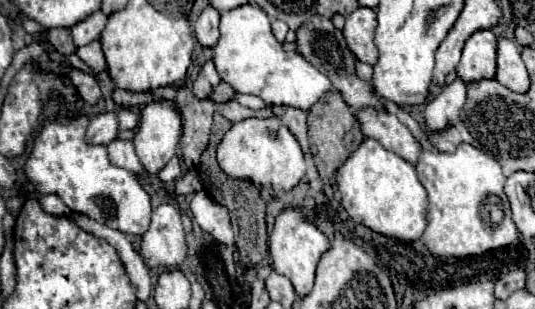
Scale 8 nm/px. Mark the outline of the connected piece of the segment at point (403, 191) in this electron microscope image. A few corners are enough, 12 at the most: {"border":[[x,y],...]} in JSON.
{"border":[[368,138],[336,182],[354,222],[420,240],[428,196],[410,162]]}

